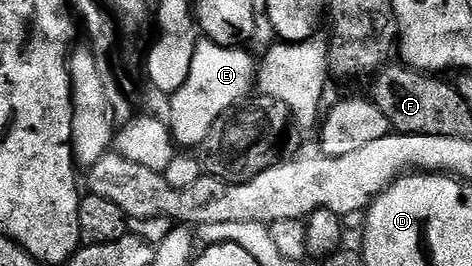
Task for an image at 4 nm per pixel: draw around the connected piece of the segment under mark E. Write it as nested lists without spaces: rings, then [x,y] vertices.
[[[202,38],[201,44],[193,47],[193,60],[187,73],[187,81],[178,91],[172,92],[167,124],[178,148],[197,147],[204,144],[211,125],[227,113],[227,109],[238,106],[250,98],[255,87],[258,64],[248,55],[248,50],[239,47],[224,47]]]

